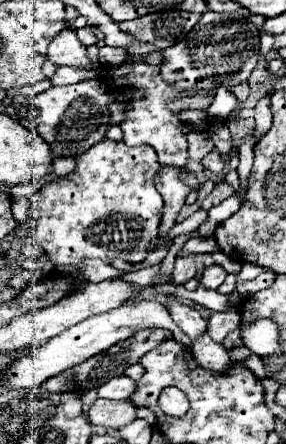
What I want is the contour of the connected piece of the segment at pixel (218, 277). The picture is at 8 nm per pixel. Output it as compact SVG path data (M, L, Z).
M212 265L212 267L208 267L206 271L204 271L204 277L202 277L202 285L204 287L208 287L208 289L218 289L222 283L224 283L224 279L226 279L226 269L224 267L220 267L220 265Z

